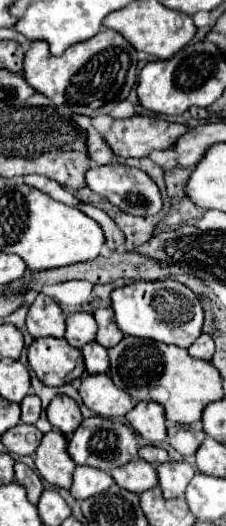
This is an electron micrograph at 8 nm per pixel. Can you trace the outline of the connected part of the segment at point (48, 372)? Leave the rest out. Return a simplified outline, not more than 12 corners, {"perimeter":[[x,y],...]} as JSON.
{"perimeter":[[65,338],[33,340],[29,366],[45,386],[85,374],[81,350]]}

